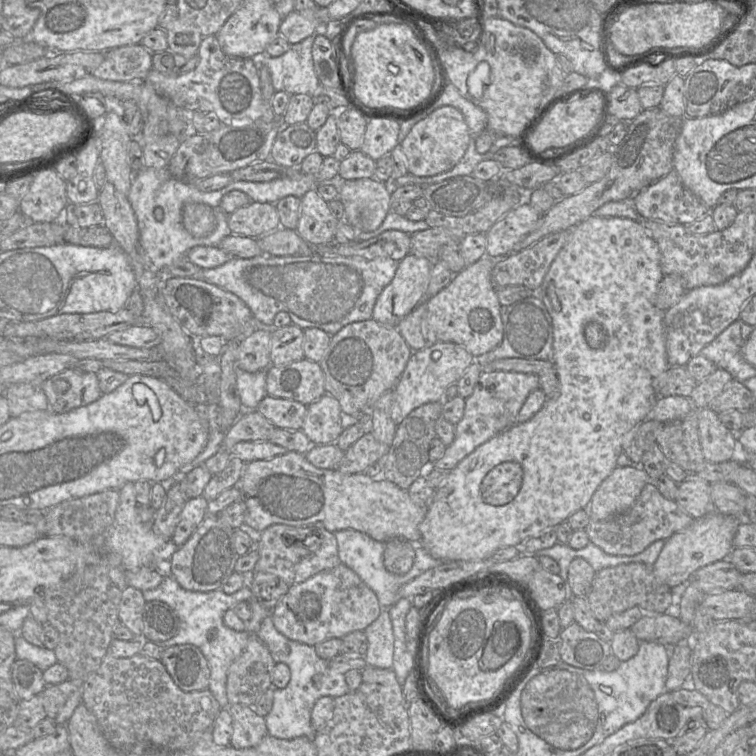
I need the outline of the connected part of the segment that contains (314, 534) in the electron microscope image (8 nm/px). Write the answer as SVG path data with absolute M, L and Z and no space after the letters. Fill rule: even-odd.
M275 524L263 530L259 534L259 541L255 545L259 553L252 573L273 574L288 585L292 586L306 581L312 576L326 570L333 569L340 564L338 546L334 533L329 532L323 526L290 526ZM285 535L293 536L296 540L305 545L295 547L285 544Z

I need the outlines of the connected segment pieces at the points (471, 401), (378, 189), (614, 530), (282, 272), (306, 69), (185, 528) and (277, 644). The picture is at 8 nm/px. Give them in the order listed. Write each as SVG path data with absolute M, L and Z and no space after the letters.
M483 371L470 397L465 399L463 418L455 425L455 438L444 455L430 466L454 469L466 456L497 434L517 423L517 416L528 395L540 388L539 376L534 374Z
M373 178L340 180L339 199L344 206L344 221L358 231L376 230L390 211L391 188Z
M649 481L631 508L604 520L590 518L585 531L590 542L606 553L627 556L642 552L657 540L666 541L673 534L686 529L694 520L676 501L665 498Z
M261 254L253 258L231 258L221 266L204 269L200 279L227 290L239 297L250 309L258 326L273 328L277 313L286 312L292 324L301 329L317 328L333 336L353 322L372 318L376 300L395 276L399 261L378 257L372 260L360 256L318 254L301 256L270 256Z
M314 36L290 45L287 52L279 57L264 56L259 63L270 71L275 91L290 95L308 94L313 96L320 82L316 76L312 57Z
M202 495L188 499L181 511L179 522L174 530L171 541L180 547L193 532L201 525L207 516L207 506L209 501Z
M271 613L262 621L256 634L269 649L274 661L287 664L291 673L288 685L274 690L272 709L265 716L268 734L280 739L313 737L311 712L315 702L323 696L335 698L349 693L345 674L332 671L329 668L329 660L320 658L314 646L291 640L280 633L274 626Z

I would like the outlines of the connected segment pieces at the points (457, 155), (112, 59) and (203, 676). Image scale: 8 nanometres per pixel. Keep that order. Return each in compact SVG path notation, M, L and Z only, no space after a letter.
M453 106L434 110L416 123L401 143L409 174L429 177L449 171L464 156L469 140L469 128L460 110Z
M141 44L122 46L105 52L103 62L94 70L93 76L109 81L144 81L152 69L152 53Z
M180 644L165 648L160 661L181 690L193 692L209 687L210 669L205 656L195 645Z

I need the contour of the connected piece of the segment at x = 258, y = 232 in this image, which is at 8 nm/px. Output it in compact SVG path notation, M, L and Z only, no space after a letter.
M252 202L230 214L228 226L232 234L259 238L280 228L275 204Z

